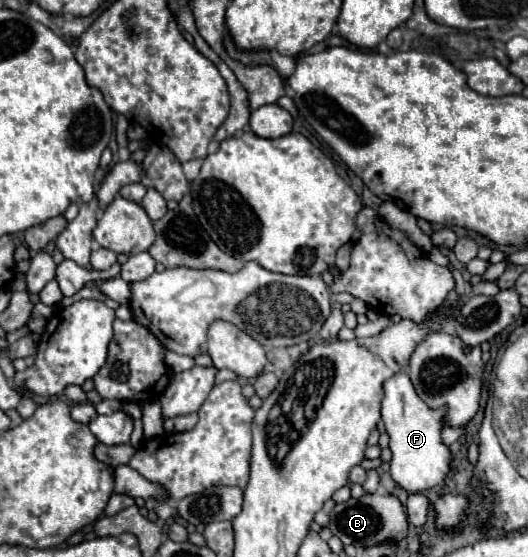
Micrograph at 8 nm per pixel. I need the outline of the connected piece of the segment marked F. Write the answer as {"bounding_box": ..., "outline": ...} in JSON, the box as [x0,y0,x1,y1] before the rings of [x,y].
{"bounding_box":[381,373,451,493],"outline":[[[395,373],[383,385],[385,397],[381,403],[381,417],[385,421],[385,429],[389,433],[389,449],[393,453],[391,459],[391,477],[409,493],[423,493],[435,485],[439,485],[449,473],[451,451],[441,441],[443,421],[441,415],[427,415],[431,411],[411,387],[407,373]]]}

